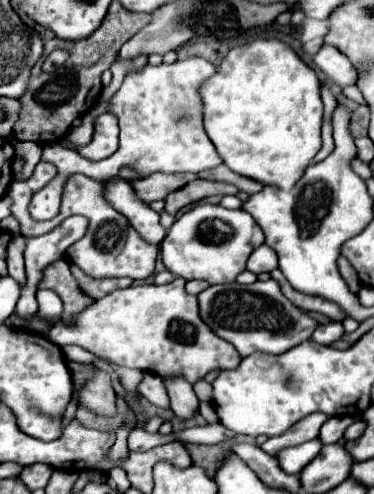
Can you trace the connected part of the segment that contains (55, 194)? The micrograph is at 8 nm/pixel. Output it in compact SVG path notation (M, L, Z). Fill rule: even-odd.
M203 57L179 59L171 65L145 65L139 71L129 71L121 89L111 101L111 113L119 117L119 149L101 161L90 161L75 150L65 149L59 143L49 143L43 147L43 161L57 167L57 177L49 181L41 191L37 191L29 203L29 213L35 221L53 219L61 207L61 195L67 179L71 175L87 175L91 179L103 181L115 177L121 165L133 167L141 179L151 173L199 173L213 169L223 163L217 155L213 143L203 129L203 113L199 99L199 85L215 73L215 65Z

